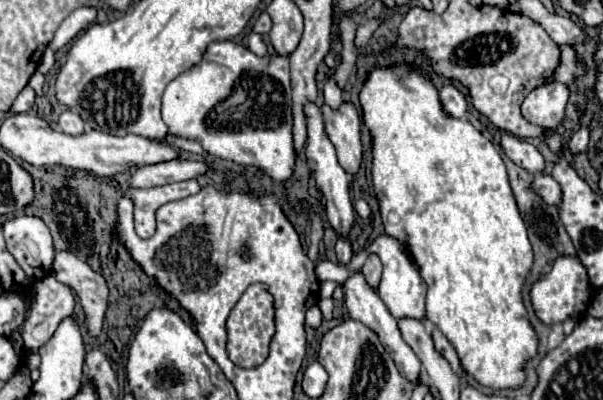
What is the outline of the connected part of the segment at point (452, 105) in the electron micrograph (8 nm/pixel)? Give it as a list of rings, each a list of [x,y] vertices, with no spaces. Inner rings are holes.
[[[448,84],[448,86],[444,86],[438,92],[438,96],[440,96],[440,104],[442,104],[442,108],[444,108],[444,112],[448,116],[452,116],[452,118],[464,118],[468,106],[466,106],[466,98],[458,92],[458,88]]]

